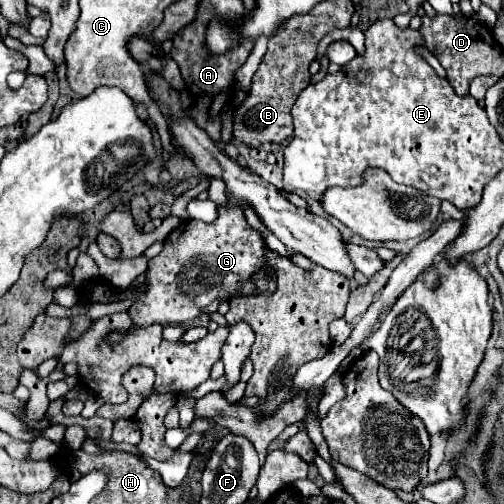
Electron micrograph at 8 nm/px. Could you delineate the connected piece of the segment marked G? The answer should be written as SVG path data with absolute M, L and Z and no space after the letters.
M229 203L229 207L217 207L217 219L213 223L195 219L183 221L167 235L163 251L149 261L149 289L127 313L139 327L153 323L185 323L203 313L215 313L221 301L229 301L237 295L255 295L257 287L253 275L257 271L265 271L269 277L269 293L273 293L275 279L271 267L265 263L265 253L267 243L263 233L245 221L239 205Z

